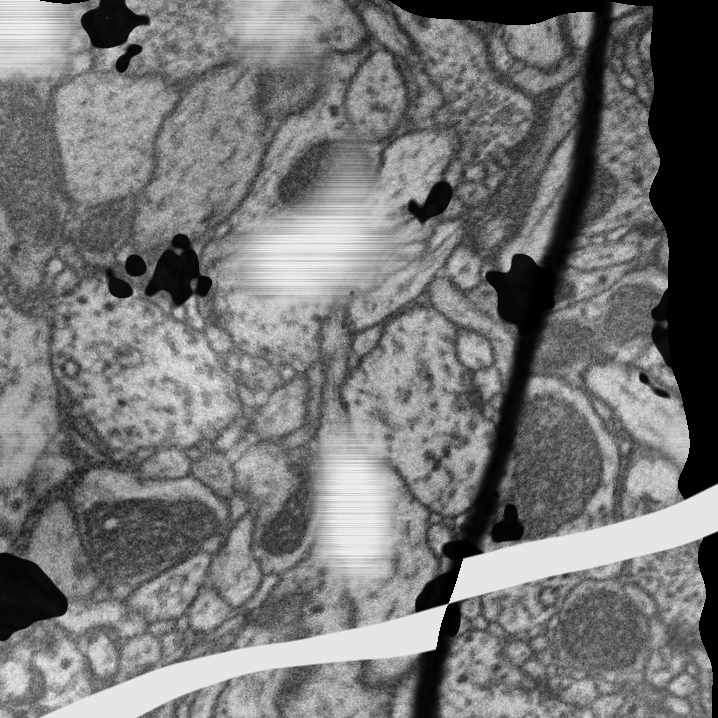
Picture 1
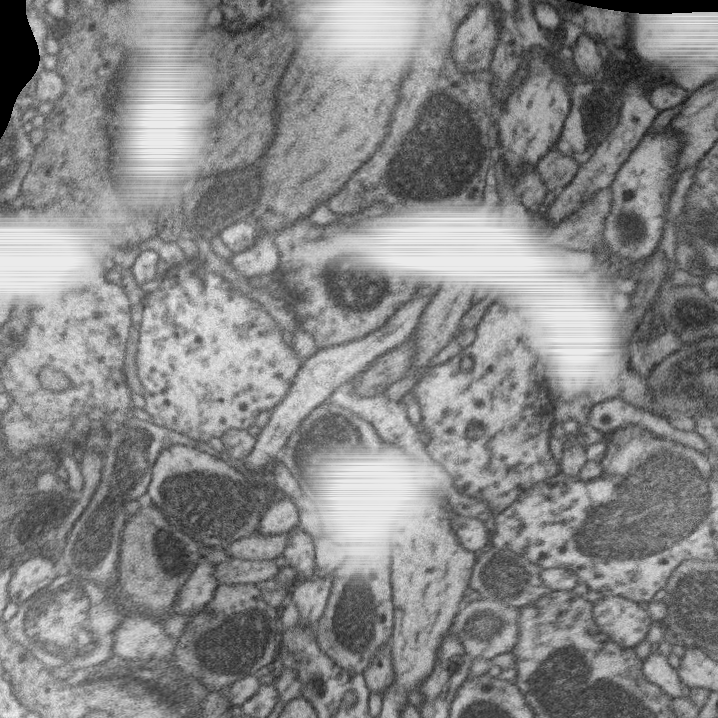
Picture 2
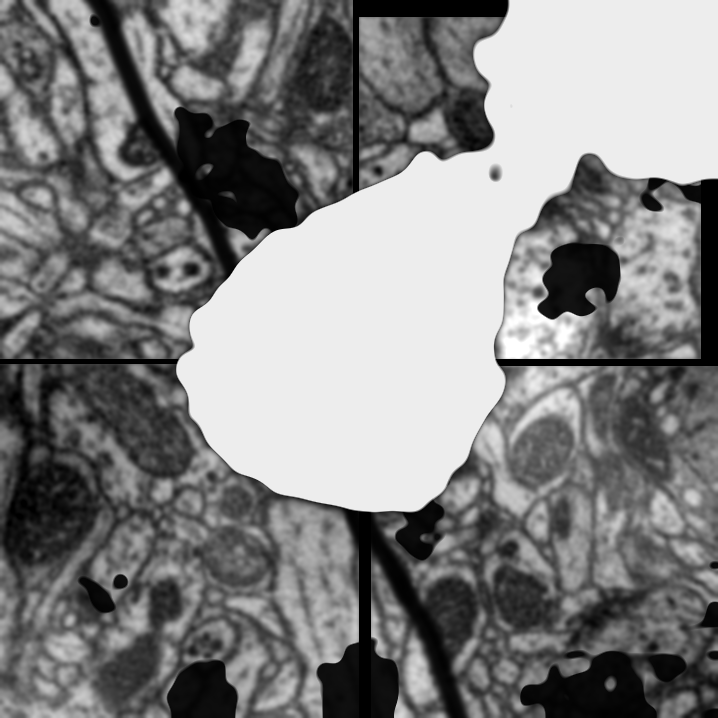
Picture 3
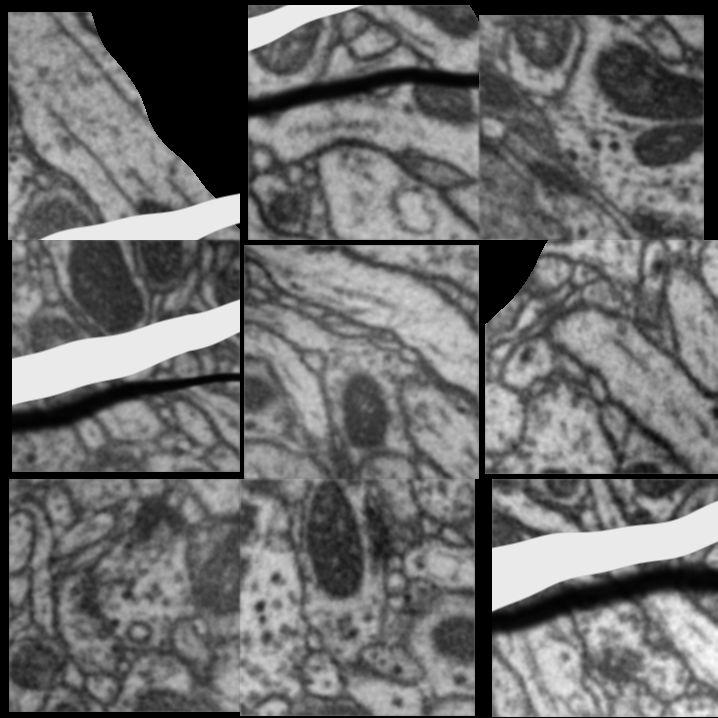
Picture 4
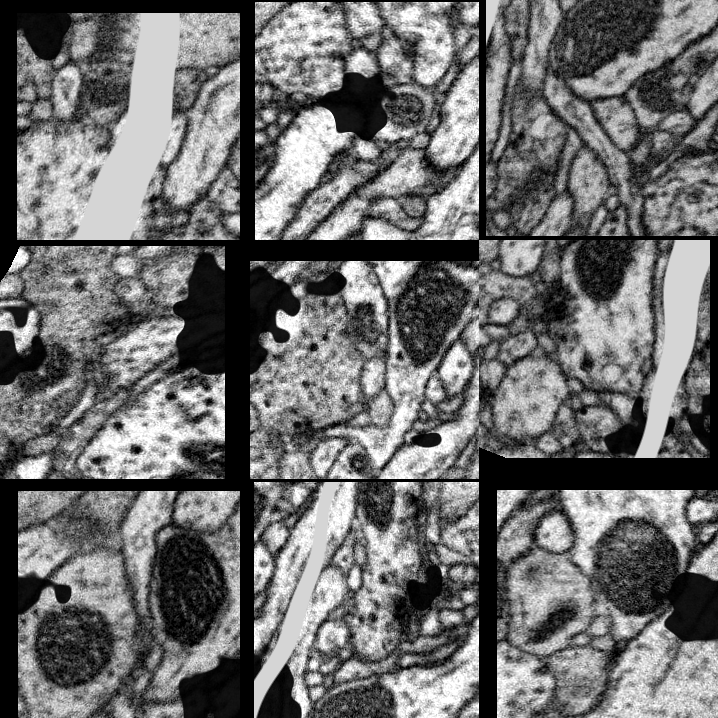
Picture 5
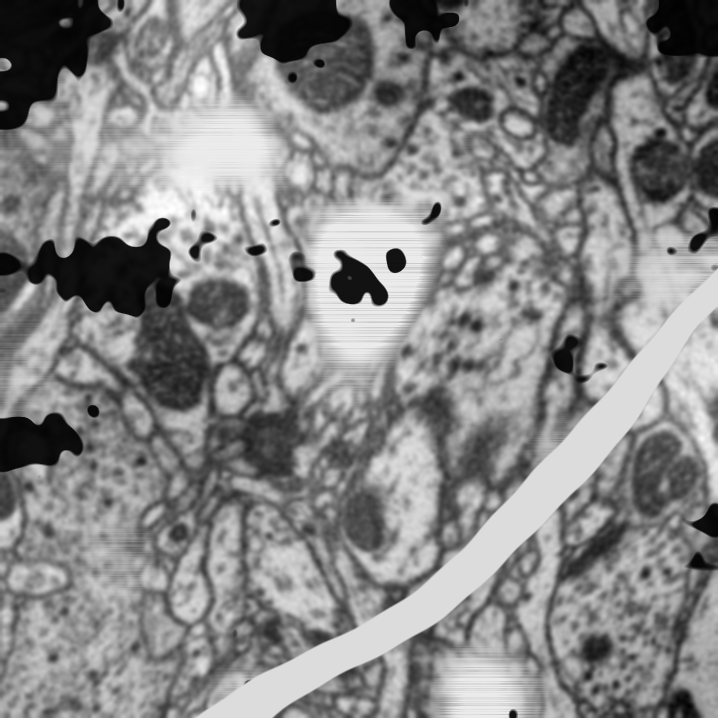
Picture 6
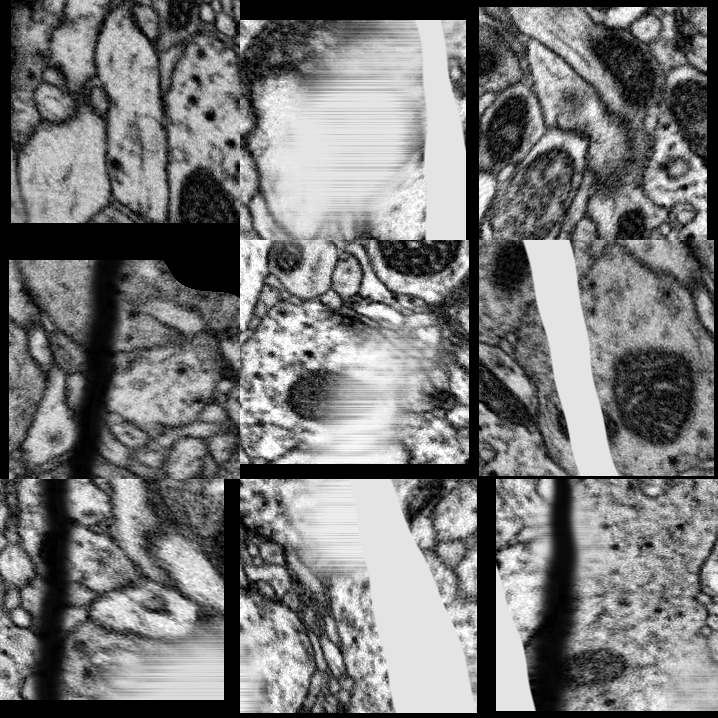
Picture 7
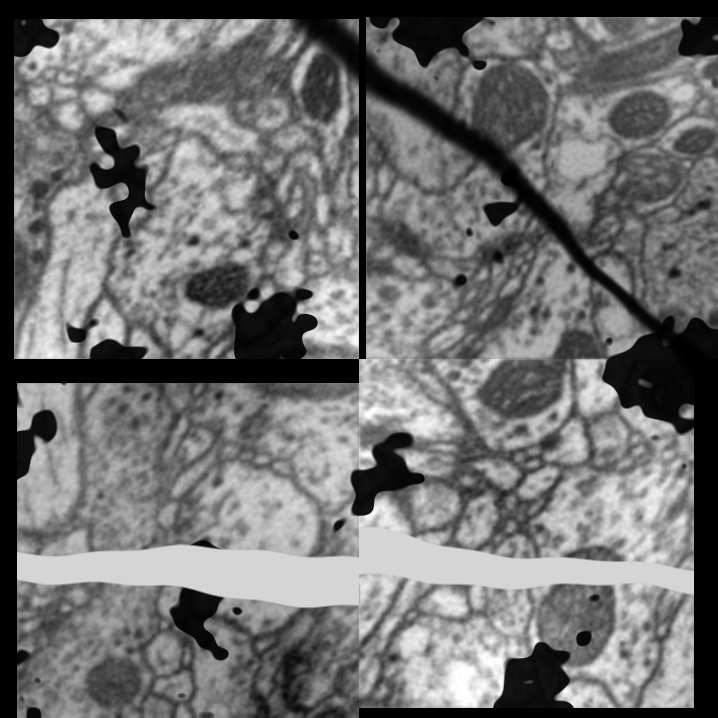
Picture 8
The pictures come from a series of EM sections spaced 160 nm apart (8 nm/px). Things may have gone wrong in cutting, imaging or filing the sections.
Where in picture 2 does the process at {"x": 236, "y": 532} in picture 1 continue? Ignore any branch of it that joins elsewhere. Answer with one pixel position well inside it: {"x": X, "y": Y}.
{"x": 328, "y": 555}

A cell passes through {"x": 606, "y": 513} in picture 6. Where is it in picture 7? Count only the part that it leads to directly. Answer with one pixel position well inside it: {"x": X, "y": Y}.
{"x": 388, "y": 318}

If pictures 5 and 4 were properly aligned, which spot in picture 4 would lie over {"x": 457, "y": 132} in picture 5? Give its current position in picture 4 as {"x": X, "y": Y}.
{"x": 338, "y": 164}

